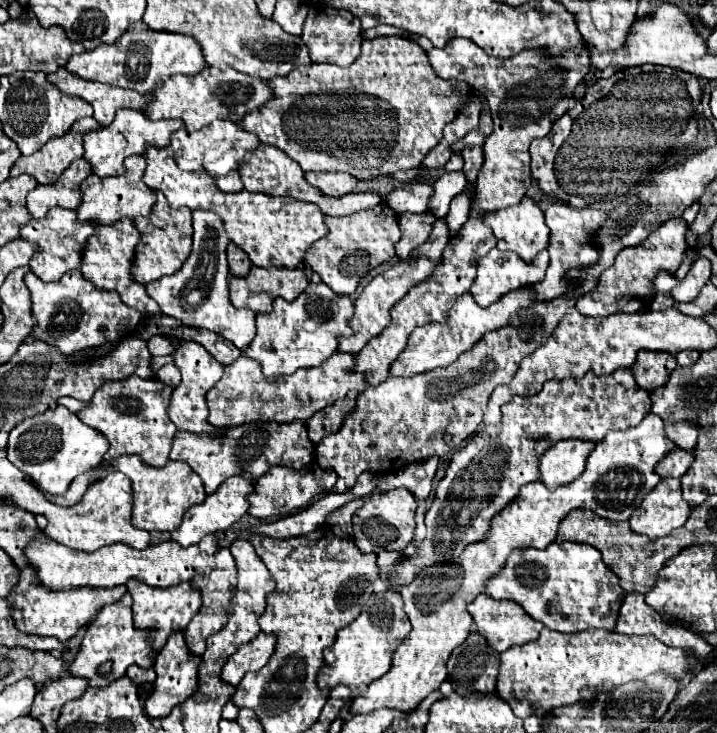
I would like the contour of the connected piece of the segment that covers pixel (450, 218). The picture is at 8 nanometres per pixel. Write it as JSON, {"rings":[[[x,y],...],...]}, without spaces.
{"rings":[[[465,189],[461,191],[453,201],[451,201],[451,209],[447,213],[447,225],[451,231],[451,237],[461,229],[461,225],[467,221],[469,215],[469,201],[471,201],[471,193]]]}

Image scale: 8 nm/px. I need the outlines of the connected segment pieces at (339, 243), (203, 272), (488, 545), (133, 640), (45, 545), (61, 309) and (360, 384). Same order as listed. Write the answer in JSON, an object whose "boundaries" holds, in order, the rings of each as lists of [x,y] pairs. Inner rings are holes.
{"boundaries":[[[[381,203],[367,211],[357,211],[347,217],[325,217],[329,233],[327,237],[315,241],[305,255],[307,265],[321,277],[321,281],[335,293],[353,295],[359,281],[381,263],[395,257],[395,245],[401,237],[397,215]]],[[[193,211],[193,229],[193,251],[189,259],[177,273],[147,283],[147,293],[163,315],[175,317],[189,327],[213,331],[243,351],[255,337],[255,313],[249,309],[235,309],[229,303],[229,265],[225,257],[229,237],[223,229],[223,221],[219,221],[217,213]]],[[[649,413],[633,429],[607,433],[607,437],[599,441],[591,451],[587,469],[573,483],[563,485],[553,493],[541,481],[523,485],[519,493],[521,497],[507,505],[491,521],[491,533],[487,535],[487,539],[469,545],[463,551],[463,567],[461,559],[441,563],[437,567],[431,565],[423,569],[411,585],[405,585],[401,589],[405,613],[413,629],[393,653],[393,665],[389,673],[379,681],[373,681],[359,697],[353,699],[349,707],[351,715],[367,715],[381,707],[391,707],[403,713],[413,711],[431,691],[439,689],[439,685],[447,679],[447,659],[451,657],[453,649],[459,647],[471,633],[473,619],[467,613],[467,605],[485,589],[485,581],[503,569],[509,553],[523,547],[545,549],[549,543],[553,543],[561,519],[573,509],[603,507],[591,511],[611,521],[627,521],[631,513],[641,505],[643,497],[651,493],[659,483],[661,477],[655,475],[653,469],[671,449],[675,449],[675,445],[667,441],[661,417]]],[[[125,593],[117,603],[111,603],[107,607],[101,609],[101,613],[97,615],[97,619],[86,629],[81,649],[75,657],[75,661],[71,663],[71,675],[73,677],[83,677],[89,681],[89,687],[105,687],[111,681],[119,679],[125,675],[129,665],[139,665],[139,667],[151,667],[151,645],[149,645],[149,631],[139,631],[133,627],[133,613],[131,613],[131,595]],[[105,661],[113,663],[113,669],[107,677],[101,677],[97,673],[99,665],[103,665]]],[[[39,533],[23,551],[39,583],[51,591],[61,591],[73,587],[117,587],[127,583],[129,579],[145,581],[145,585],[153,587],[171,587],[183,581],[191,581],[191,577],[195,577],[197,573],[209,573],[211,569],[215,569],[217,549],[219,549],[217,537],[207,535],[191,547],[181,547],[175,541],[165,541],[143,551],[131,549],[127,545],[109,545],[99,551],[85,553],[59,545],[57,541],[47,539],[45,533]]],[[[79,269],[67,271],[61,281],[55,283],[45,283],[33,273],[27,273],[25,285],[31,293],[31,315],[35,319],[31,337],[59,347],[59,351],[65,355],[95,349],[105,345],[107,341],[117,341],[133,333],[141,319],[141,313],[127,307],[121,301],[119,293],[95,289],[95,285],[91,285]]],[[[335,351],[323,365],[311,369],[299,369],[293,375],[283,375],[275,381],[261,373],[261,365],[245,355],[225,367],[223,377],[207,391],[207,421],[215,427],[237,427],[251,421],[307,421],[319,409],[333,405],[335,401],[343,401],[349,391],[365,391],[367,383],[361,373],[349,371],[355,363],[355,357],[349,353]]]]}

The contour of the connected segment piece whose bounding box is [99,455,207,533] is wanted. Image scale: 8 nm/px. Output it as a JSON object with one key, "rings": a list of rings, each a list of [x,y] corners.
{"rings":[[[137,455],[133,457],[113,457],[111,461],[101,461],[99,465],[105,473],[121,471],[129,477],[133,487],[133,509],[131,525],[145,531],[175,531],[185,515],[185,511],[197,503],[205,501],[205,489],[199,475],[193,473],[185,461],[167,461],[165,467],[149,467]]]}

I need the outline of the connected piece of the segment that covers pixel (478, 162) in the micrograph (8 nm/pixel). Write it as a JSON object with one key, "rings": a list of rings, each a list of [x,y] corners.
{"rings":[[[467,147],[461,151],[463,159],[465,159],[465,167],[463,167],[463,173],[469,181],[469,185],[475,183],[477,179],[477,173],[479,173],[479,167],[483,165],[483,149],[481,147]]]}

